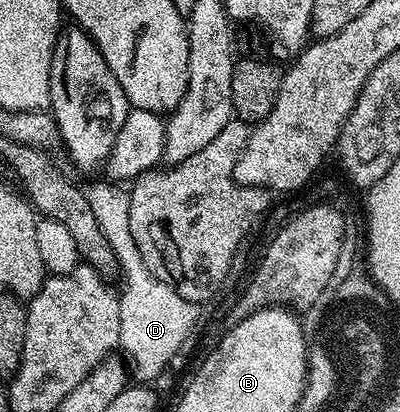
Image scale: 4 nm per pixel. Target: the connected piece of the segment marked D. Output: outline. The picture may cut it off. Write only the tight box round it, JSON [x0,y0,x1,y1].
[85,181,199,383]

